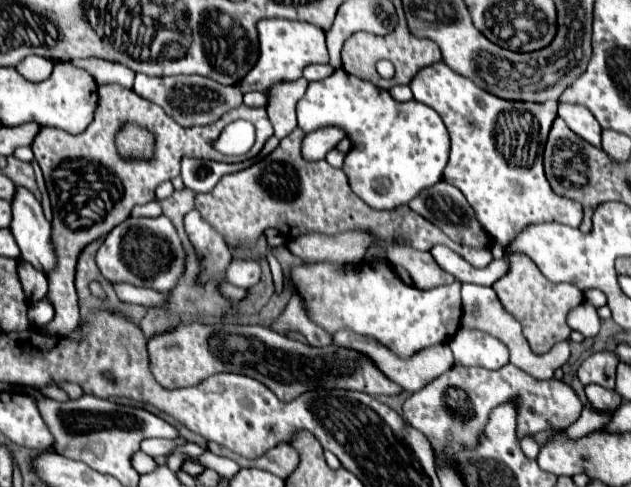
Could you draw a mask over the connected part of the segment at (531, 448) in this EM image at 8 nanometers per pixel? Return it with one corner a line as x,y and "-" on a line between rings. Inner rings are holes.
532,437
522,439
522,441
520,441
520,445
522,445
522,451
524,451
524,455
526,455
528,459
536,459
540,445
538,445
538,443
536,443

